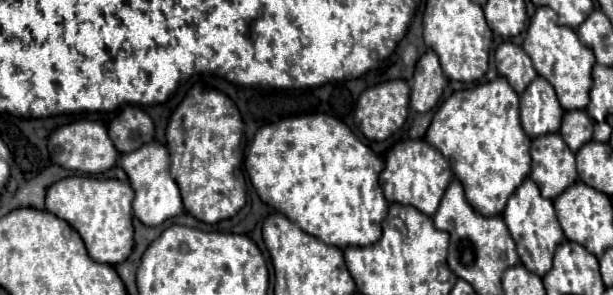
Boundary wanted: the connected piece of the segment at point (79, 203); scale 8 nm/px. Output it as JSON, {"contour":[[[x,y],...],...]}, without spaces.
{"contour":[[[85,175],[65,177],[47,191],[47,211],[65,219],[83,239],[89,255],[107,265],[125,261],[133,249],[133,187],[119,179],[97,179]]]}

